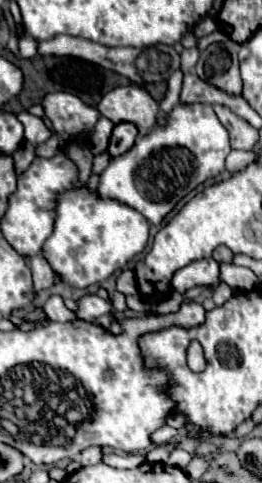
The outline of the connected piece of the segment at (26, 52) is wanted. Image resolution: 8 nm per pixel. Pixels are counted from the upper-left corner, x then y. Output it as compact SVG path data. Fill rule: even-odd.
M29 35L19 37L19 53L23 59L33 59L39 51L37 51L37 41Z

